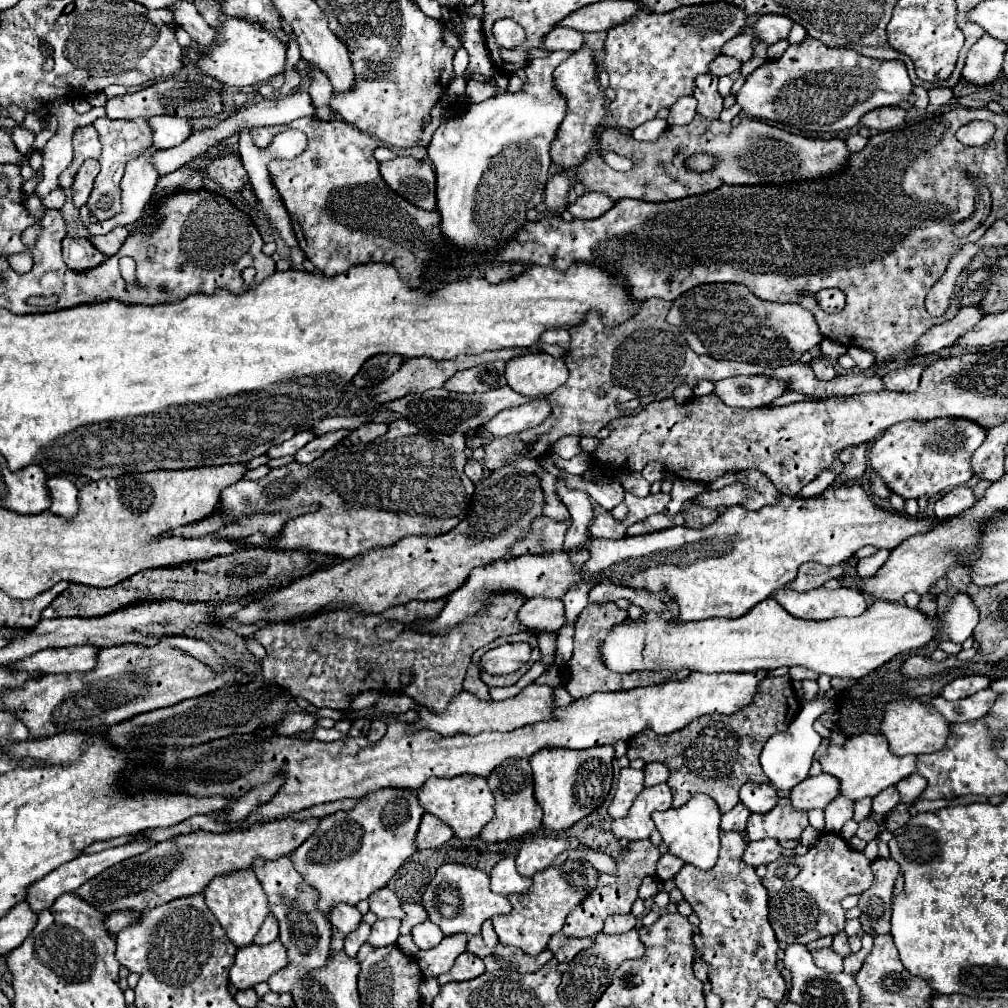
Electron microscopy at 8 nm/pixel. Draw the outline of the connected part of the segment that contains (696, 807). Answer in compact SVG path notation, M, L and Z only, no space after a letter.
M698 794L680 808L654 812L652 820L670 854L682 858L686 864L694 864L700 870L710 870L716 864L720 850L720 816L720 808L714 804L714 800Z

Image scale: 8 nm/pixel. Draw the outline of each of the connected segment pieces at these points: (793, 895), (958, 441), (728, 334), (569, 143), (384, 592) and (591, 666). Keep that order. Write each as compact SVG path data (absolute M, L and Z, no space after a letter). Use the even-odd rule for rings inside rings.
M826 832L808 854L794 856L790 862L800 868L796 878L784 880L776 876L776 870L786 866L786 858L780 858L768 864L768 872L762 880L770 896L770 924L776 932L776 938L786 944L808 944L822 936L834 936L836 932L844 930L846 910L840 906L842 898L850 894L862 894L874 884L868 858L862 852L852 850L838 834Z
M938 418L926 424L906 420L902 424L896 424L894 428L888 428L874 442L868 454L868 462L894 494L906 500L920 496L934 496L942 490L962 486L974 476L970 468L970 456L982 444L984 438L986 430L978 428L978 424L968 420ZM948 430L952 430L950 438L944 434Z
M744 284L696 286L674 300L668 322L680 328L696 354L706 354L716 360L762 364L768 368L788 366L800 360L802 352L818 346L822 340L818 324L806 308L790 302L764 302Z
M580 48L572 52L568 60L564 60L554 70L554 88L560 96L566 100L566 116L556 132L556 138L550 146L550 158L552 164L556 164L560 170L572 170L586 160L586 156L596 148L596 128L604 120L604 92L600 90L596 82L596 66L594 66L594 54L590 48Z
M514 466L498 468L498 470L490 472L490 476L480 480L480 484L476 486L474 496L472 496L472 510L468 512L468 516L454 530L450 530L442 536L432 536L432 538L430 536L408 536L408 538L402 538L392 548L372 550L372 552L364 552L364 556L342 560L334 566L328 566L326 570L318 570L310 576L294 580L290 586L286 586L286 588L282 588L274 594L268 594L258 604L250 604L250 606L240 608L234 614L234 618L240 624L254 624L258 620L288 622L288 620L294 620L300 614L314 614L324 606L340 604L340 602L346 602L348 608L358 608L362 612L382 612L390 606L406 604L410 600L438 600L438 598L444 598L450 592L458 590L466 582L468 574L474 568L488 566L496 560L512 560L512 556L510 556L512 546L522 536L528 534L530 524L538 516L542 516L542 508L544 508L544 492L542 492L542 486L540 486L540 478L536 474L520 472Z
M588 604L578 620L576 620L576 632L574 632L574 654L570 658L570 662L564 666L566 670L566 690L570 692L572 698L584 698L592 692L618 692L618 690L630 690L630 688L644 688L644 686L652 686L652 684L664 684L668 680L682 680L686 676L690 676L690 670L680 670L680 672L656 672L654 676L658 678L648 678L648 672L628 672L628 674L616 674L612 670L606 668L604 660L602 660L602 642L606 640L606 636L610 636L610 632L614 630L616 624L624 624L628 620L628 612L618 608L616 604Z

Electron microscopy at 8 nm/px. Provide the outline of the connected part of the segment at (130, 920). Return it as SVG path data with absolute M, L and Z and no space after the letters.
M130 910L112 912L112 914L108 914L108 916L104 918L104 928L106 928L106 932L108 932L112 938L116 938L120 930L138 924L140 918L142 918L142 914L140 914L140 912L134 912L134 910L132 910L132 912L130 912Z

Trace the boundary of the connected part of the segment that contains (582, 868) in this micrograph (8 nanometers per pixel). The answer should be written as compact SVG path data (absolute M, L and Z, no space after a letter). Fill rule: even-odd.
M580 846L576 850L570 850L558 856L558 862L538 872L538 876L534 876L532 880L534 884L530 886L530 892L522 896L508 896L512 904L512 912L506 916L494 916L492 922L494 922L494 930L498 934L500 944L520 948L528 956L538 956L540 952L546 950L550 936L562 930L566 916L588 894L596 890L598 870L586 860L586 848Z

